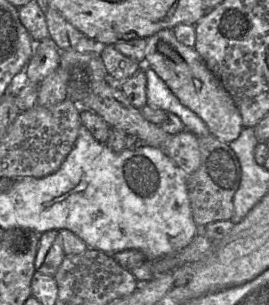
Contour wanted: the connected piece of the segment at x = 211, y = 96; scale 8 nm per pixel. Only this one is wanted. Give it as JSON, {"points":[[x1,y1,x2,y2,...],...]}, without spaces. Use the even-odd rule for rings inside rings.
{"points":[[162,29,146,41,145,67,156,72,179,101,206,123,212,135,227,144,236,140,243,129,241,114,221,81,194,47,180,43,172,29]]}

